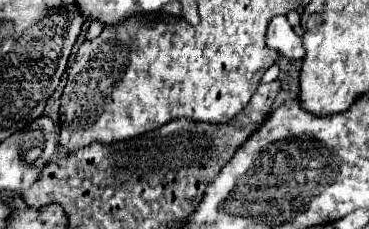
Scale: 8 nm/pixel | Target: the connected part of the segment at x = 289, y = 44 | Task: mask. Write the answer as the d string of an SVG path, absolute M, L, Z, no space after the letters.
M275 16L267 28L267 46L277 50L281 56L291 60L301 60L305 56L301 38L293 32L285 16Z

